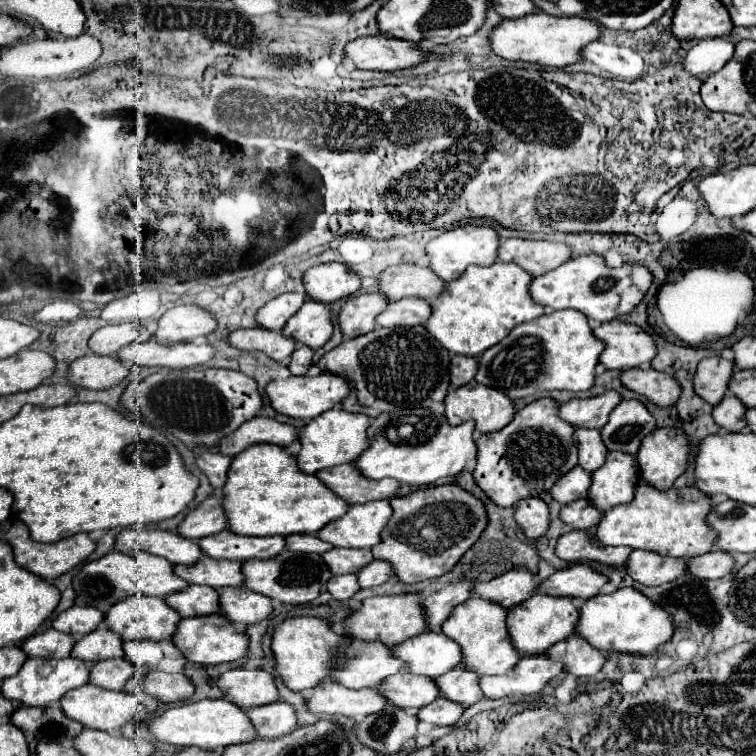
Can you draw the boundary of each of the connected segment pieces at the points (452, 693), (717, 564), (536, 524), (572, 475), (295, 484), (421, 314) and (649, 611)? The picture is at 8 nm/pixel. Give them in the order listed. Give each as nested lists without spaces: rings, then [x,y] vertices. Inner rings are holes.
[[[458,664],[448,674],[440,676],[436,680],[440,694],[452,702],[458,702],[462,706],[476,704],[484,694],[480,694],[480,676],[466,670],[462,664]]]
[[[712,550],[708,554],[688,560],[688,572],[704,580],[724,578],[730,574],[732,568],[734,568],[734,556],[724,554],[724,550]]]
[[[526,498],[524,502],[518,502],[514,518],[530,540],[538,540],[550,528],[550,508],[540,498]]]
[[[576,466],[574,470],[570,470],[564,478],[560,478],[560,480],[556,482],[556,486],[550,490],[550,494],[552,494],[558,502],[568,504],[568,502],[574,502],[574,500],[578,500],[578,498],[586,498],[590,484],[592,484],[590,472],[586,472],[584,468]]]
[[[256,444],[238,454],[228,470],[228,482],[220,490],[224,494],[224,508],[228,512],[228,530],[244,536],[276,536],[276,534],[318,534],[328,522],[342,518],[350,504],[332,494],[316,476],[304,474],[298,468],[296,456],[280,446]]]
[[[402,298],[390,302],[388,308],[376,318],[376,324],[384,328],[416,326],[416,324],[424,324],[430,312],[432,312],[430,302],[426,302],[424,298]]]
[[[620,588],[612,594],[598,594],[586,600],[580,608],[580,620],[576,628],[592,646],[604,652],[630,652],[630,654],[656,654],[674,634],[672,616],[660,610],[656,602],[644,598],[636,588]]]

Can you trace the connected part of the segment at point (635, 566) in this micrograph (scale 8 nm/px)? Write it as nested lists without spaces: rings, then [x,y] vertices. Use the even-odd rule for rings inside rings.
[[[632,550],[628,560],[628,574],[646,586],[660,586],[672,578],[684,576],[686,558],[664,558],[652,550]]]

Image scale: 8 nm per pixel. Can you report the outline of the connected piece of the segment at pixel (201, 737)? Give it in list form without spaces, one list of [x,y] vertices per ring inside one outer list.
[[[226,698],[200,700],[200,702],[168,708],[164,714],[160,714],[150,724],[150,730],[160,742],[168,742],[168,744],[174,744],[180,748],[198,746],[204,750],[218,750],[218,748],[224,748],[230,744],[252,742],[256,738],[256,730],[252,726],[252,720],[248,718],[246,710]]]

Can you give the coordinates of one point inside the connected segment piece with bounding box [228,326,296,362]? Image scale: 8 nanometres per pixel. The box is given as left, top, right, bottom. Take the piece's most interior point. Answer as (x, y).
(274, 344)

